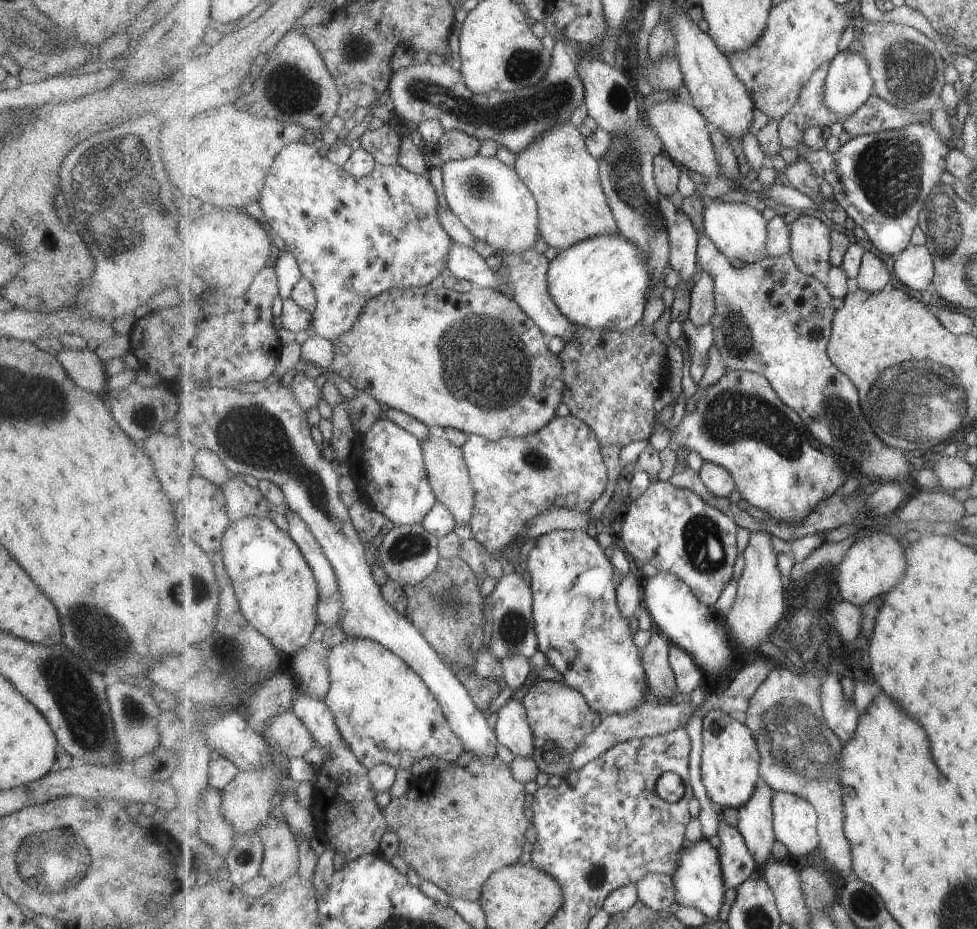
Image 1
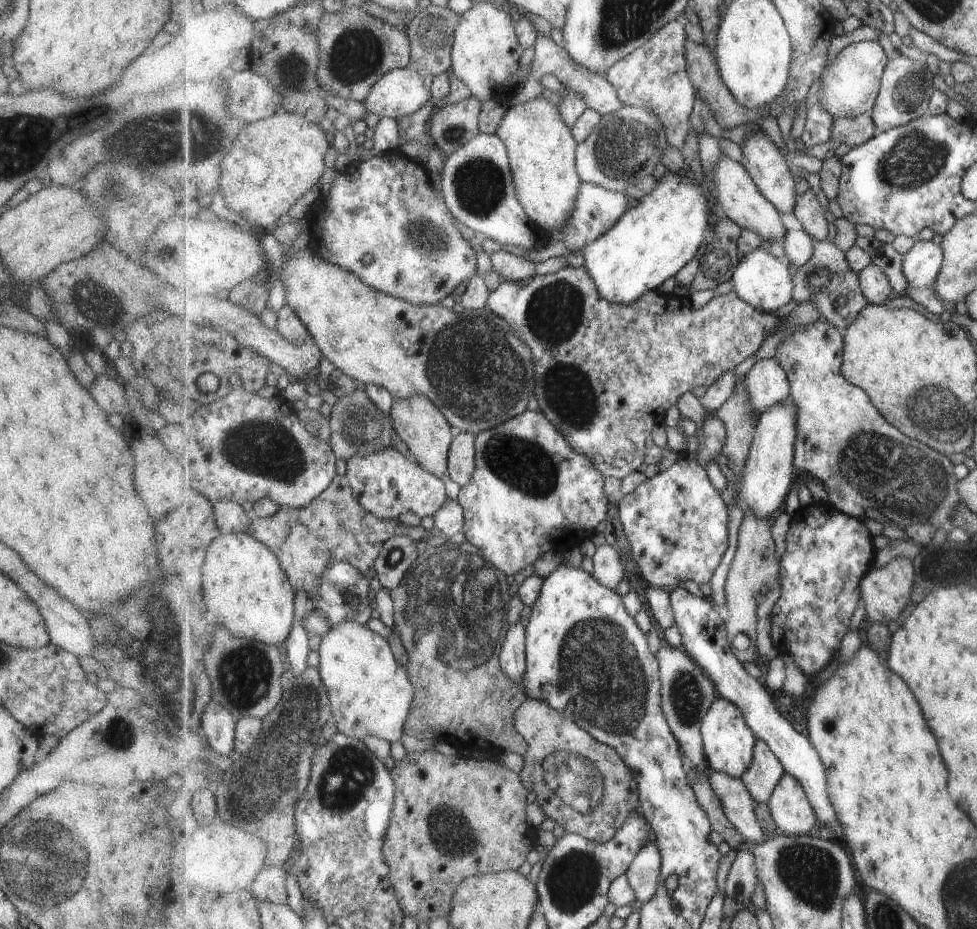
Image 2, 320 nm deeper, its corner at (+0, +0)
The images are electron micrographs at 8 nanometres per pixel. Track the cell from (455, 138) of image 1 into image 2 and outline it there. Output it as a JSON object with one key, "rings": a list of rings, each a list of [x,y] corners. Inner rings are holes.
{"rings":[[[475,97],[463,99],[458,103],[447,105],[431,116],[429,139],[438,146],[443,156],[453,154],[458,148],[466,145],[480,132],[481,101]]]}

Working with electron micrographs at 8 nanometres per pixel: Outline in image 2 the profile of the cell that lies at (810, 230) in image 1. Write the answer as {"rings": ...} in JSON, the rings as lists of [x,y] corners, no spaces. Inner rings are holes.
{"rings":[[[807,189],[798,198],[796,209],[794,210],[796,218],[801,222],[805,229],[816,241],[824,241],[829,236],[829,222],[825,216],[825,210],[819,202],[817,192]]]}

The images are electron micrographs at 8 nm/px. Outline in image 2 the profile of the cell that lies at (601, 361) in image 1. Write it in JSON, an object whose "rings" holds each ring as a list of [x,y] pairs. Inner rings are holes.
{"rings":[[[565,267],[556,273],[537,275],[525,282],[509,281],[501,278],[499,286],[489,295],[487,308],[498,314],[501,318],[509,321],[509,324],[516,330],[517,334],[524,340],[529,348],[532,348],[536,362],[536,392],[535,398],[539,403],[539,410],[547,415],[547,418],[558,428],[559,432],[567,438],[569,444],[583,456],[588,456],[596,467],[606,476],[624,479],[633,471],[639,471],[645,456],[645,442],[652,436],[655,426],[663,424],[667,418],[667,410],[677,404],[677,400],[685,394],[697,388],[697,386],[710,387],[719,376],[726,370],[739,366],[745,358],[755,354],[767,336],[775,333],[777,326],[783,324],[783,317],[757,310],[753,305],[745,302],[733,288],[724,295],[714,296],[700,309],[691,308],[690,303],[673,292],[668,294],[658,293],[655,289],[647,291],[639,299],[629,304],[611,302],[605,298],[594,283],[593,277],[589,274],[588,268]]]}

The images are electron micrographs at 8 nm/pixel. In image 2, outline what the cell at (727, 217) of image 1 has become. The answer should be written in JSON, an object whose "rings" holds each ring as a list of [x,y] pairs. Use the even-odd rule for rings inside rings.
{"rings":[[[766,245],[757,247],[739,260],[731,279],[733,280],[733,288],[745,302],[753,305],[756,309],[770,313],[791,302],[794,295],[794,284],[793,272],[789,269],[788,260],[782,262],[773,258],[767,249]]]}

